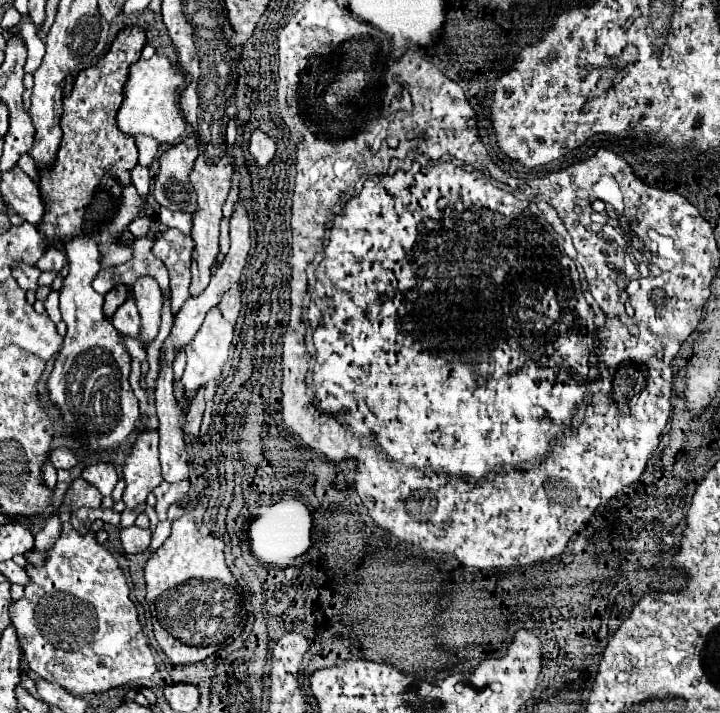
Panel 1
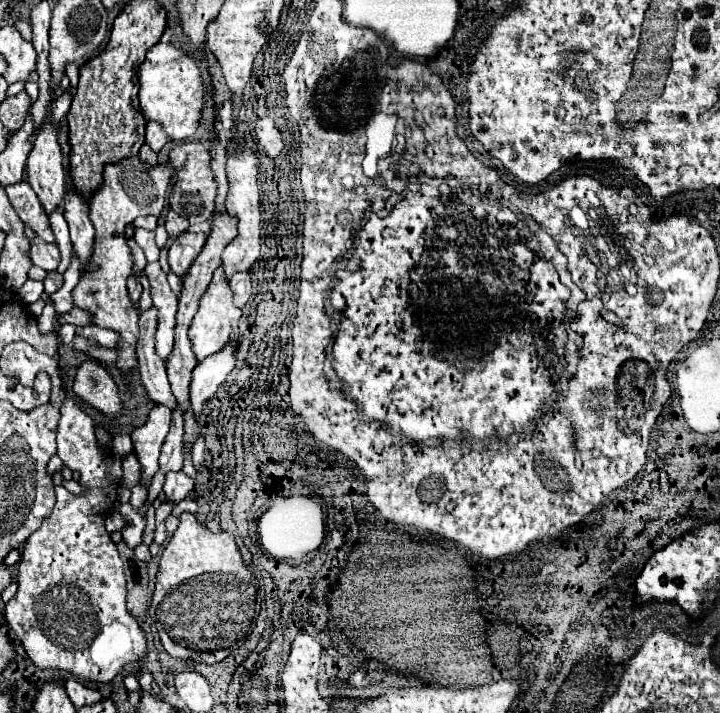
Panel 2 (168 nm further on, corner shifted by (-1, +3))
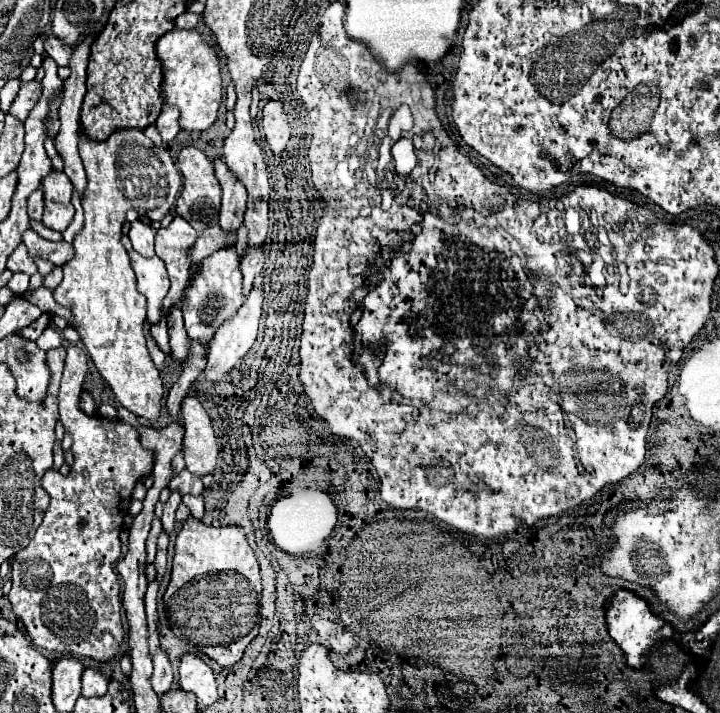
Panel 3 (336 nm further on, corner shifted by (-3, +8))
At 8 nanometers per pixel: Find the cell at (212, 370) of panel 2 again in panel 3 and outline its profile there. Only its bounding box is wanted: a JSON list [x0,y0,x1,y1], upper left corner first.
[203,288,263,382]

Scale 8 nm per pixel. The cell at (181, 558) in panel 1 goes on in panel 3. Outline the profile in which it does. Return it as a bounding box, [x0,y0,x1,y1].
[163,516,261,666]

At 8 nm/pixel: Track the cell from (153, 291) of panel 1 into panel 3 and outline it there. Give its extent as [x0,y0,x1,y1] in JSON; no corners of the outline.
[181,396,217,476]

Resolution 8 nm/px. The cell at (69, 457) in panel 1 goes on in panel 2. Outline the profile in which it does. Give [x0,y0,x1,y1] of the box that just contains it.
[5,387,147,683]

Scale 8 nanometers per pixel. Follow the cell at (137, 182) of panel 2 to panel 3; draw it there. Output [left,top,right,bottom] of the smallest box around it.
[53,128,181,418]

